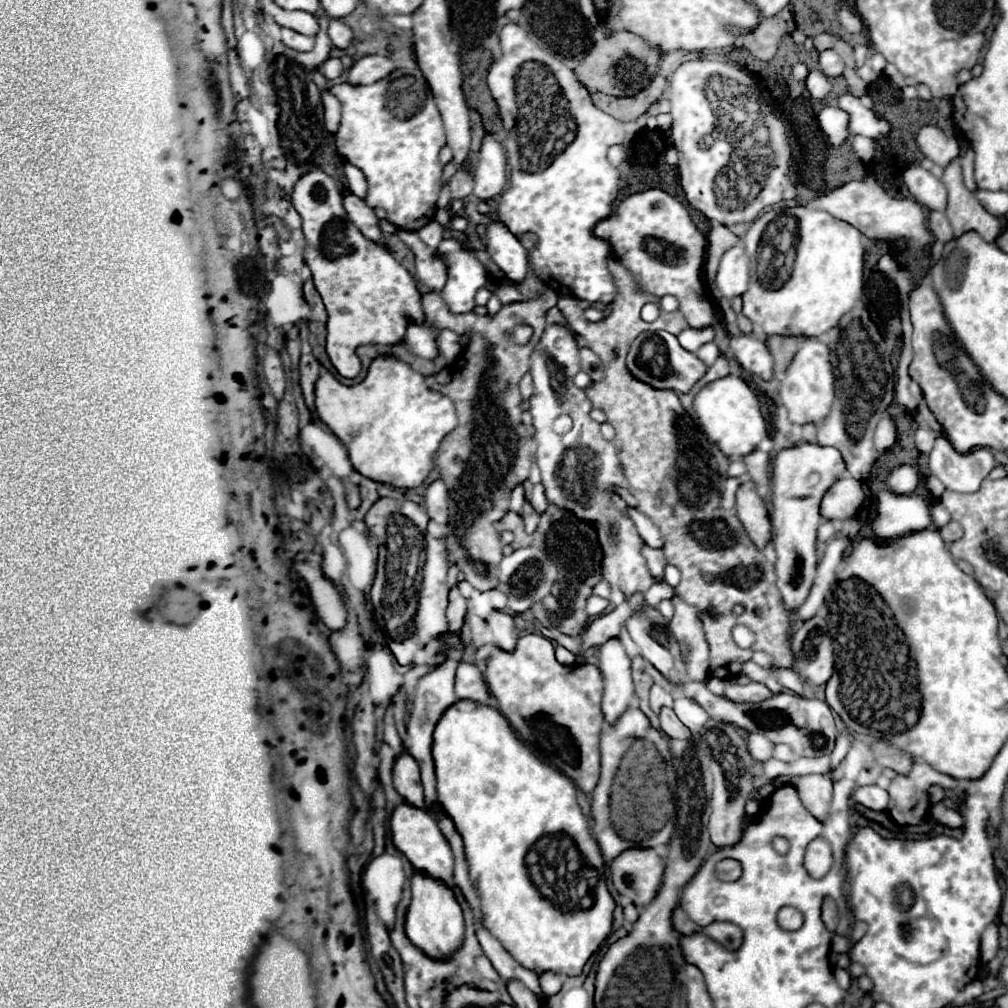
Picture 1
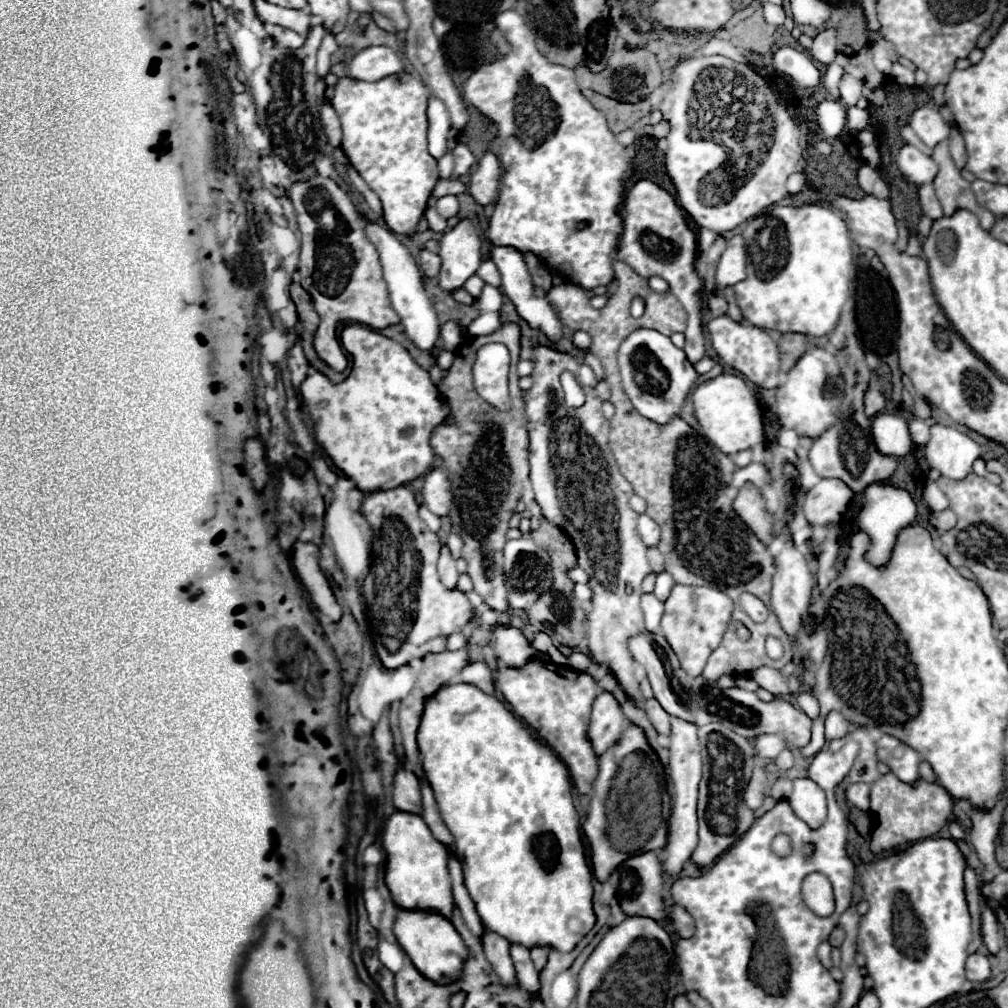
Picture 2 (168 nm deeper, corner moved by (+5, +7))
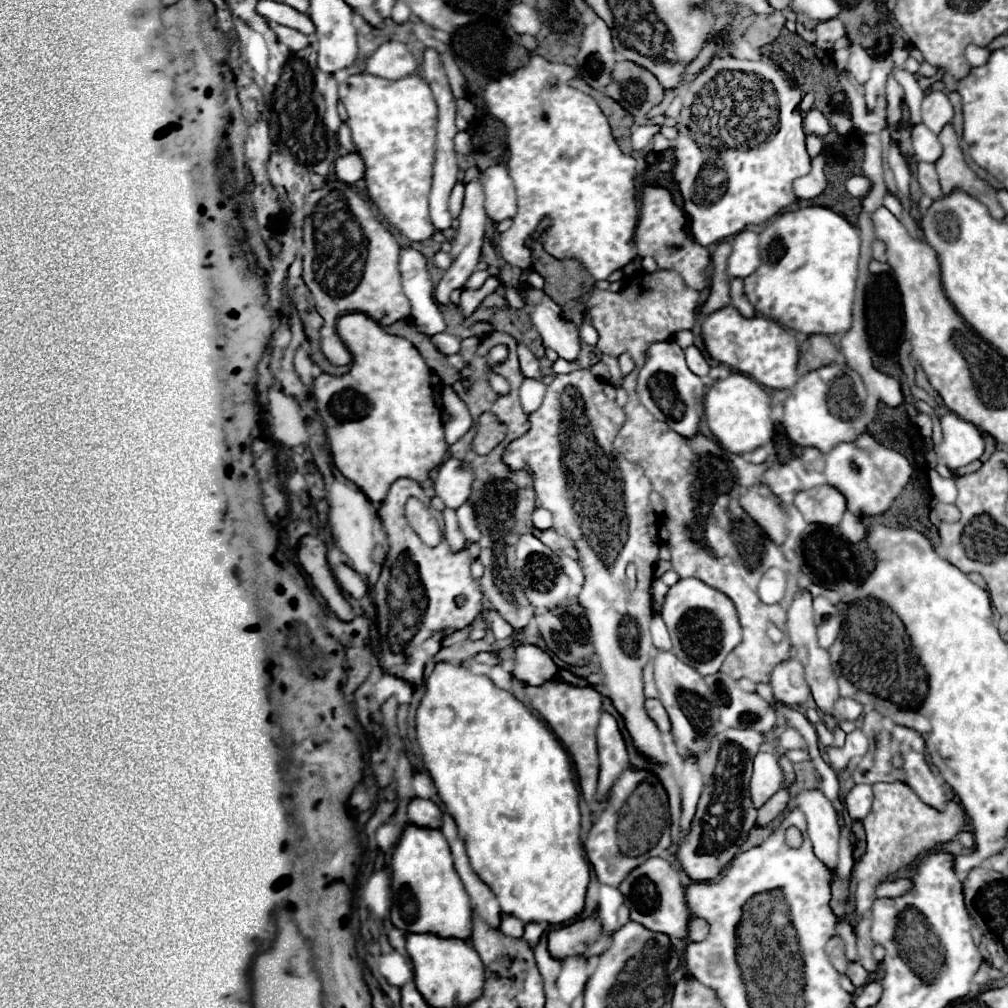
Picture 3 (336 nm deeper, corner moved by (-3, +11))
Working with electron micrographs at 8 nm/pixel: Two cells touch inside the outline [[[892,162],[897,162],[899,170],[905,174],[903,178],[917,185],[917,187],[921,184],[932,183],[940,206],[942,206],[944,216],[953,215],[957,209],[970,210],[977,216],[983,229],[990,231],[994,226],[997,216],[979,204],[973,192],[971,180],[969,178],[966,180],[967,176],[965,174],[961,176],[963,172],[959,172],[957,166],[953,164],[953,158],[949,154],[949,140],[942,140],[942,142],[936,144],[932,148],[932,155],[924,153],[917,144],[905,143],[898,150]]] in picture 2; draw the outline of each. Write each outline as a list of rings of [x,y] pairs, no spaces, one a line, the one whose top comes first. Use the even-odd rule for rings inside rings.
[[[942,140],[932,148],[932,157],[938,164],[938,172],[932,182],[944,216],[951,216],[957,209],[970,210],[977,216],[980,226],[990,231],[997,216],[979,204],[972,189],[971,180],[957,170],[949,154],[949,140]]]
[[[905,143],[892,162],[897,162],[899,170],[905,174],[903,178],[917,187],[932,183],[938,172],[938,164],[932,155],[924,153],[917,144]]]

